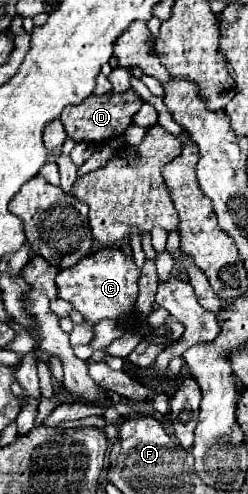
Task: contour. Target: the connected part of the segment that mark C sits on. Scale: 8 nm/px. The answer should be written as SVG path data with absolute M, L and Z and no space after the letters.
M106 247L80 259L76 265L62 269L56 277L58 297L70 301L78 313L92 325L110 319L126 327L128 331L140 331L142 319L134 315L134 303L138 299L138 267L134 257L118 247Z

